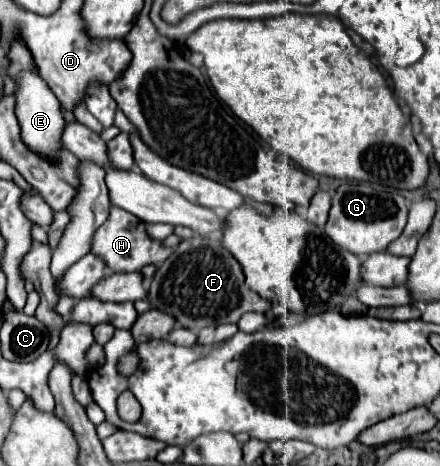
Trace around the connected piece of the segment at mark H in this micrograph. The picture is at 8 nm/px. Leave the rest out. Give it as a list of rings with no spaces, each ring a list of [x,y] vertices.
[[[112,206],[106,224],[102,224],[102,228],[98,228],[98,232],[94,232],[90,254],[98,256],[110,272],[138,272],[142,266],[162,264],[166,260],[166,256],[170,254],[170,248],[164,248],[160,242],[152,240],[146,234],[146,222],[138,220],[136,216],[132,216],[130,212],[126,212],[122,208]]]

